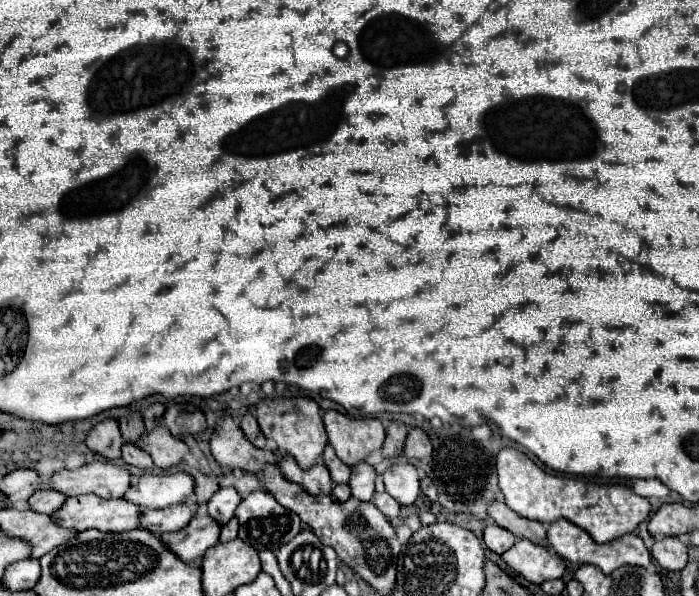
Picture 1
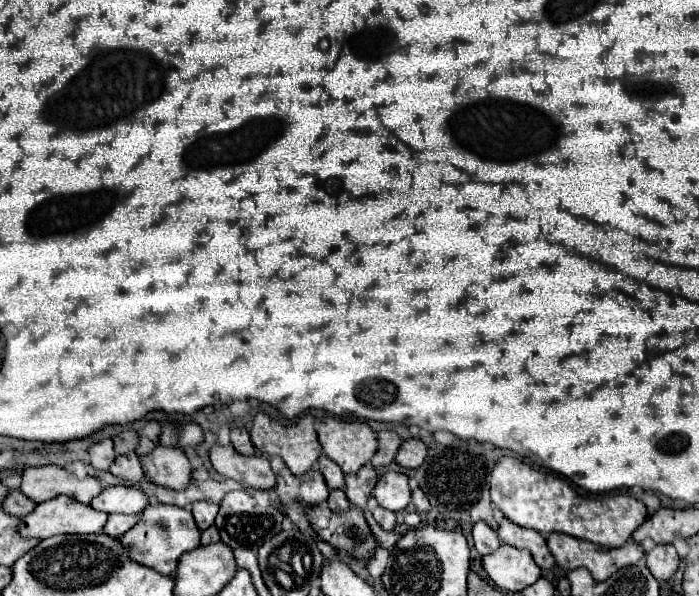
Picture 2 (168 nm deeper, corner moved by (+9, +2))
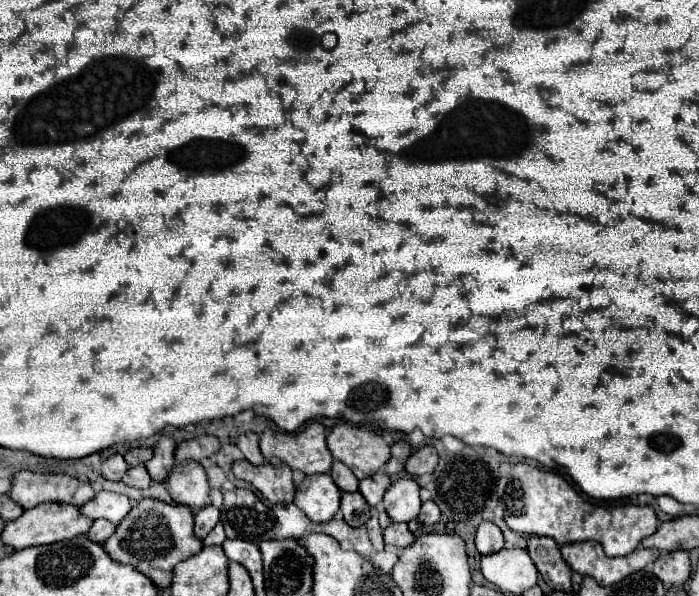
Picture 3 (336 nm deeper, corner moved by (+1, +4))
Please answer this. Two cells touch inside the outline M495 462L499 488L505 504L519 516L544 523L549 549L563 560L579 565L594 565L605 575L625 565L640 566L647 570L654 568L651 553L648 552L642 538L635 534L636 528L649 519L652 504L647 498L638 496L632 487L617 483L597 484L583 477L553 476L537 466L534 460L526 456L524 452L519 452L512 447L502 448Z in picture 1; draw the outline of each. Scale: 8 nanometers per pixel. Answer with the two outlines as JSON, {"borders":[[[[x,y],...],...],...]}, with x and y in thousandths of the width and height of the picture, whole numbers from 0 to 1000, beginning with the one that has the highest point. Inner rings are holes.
{"borders":[[[[718,752],[708,775],[714,819],[727,852],[742,866],[778,879],[801,869],[815,872],[843,893],[844,901],[858,913],[908,894],[910,886],[933,861],[931,842],[913,832],[904,817],[883,810],[854,812],[834,800],[791,799],[738,752]]],[[[804,869],[780,879],[780,889],[783,891],[784,918],[788,924],[793,924],[805,940],[814,940],[817,945],[850,948],[866,965],[894,948],[916,950],[926,956],[936,953],[934,935],[931,935],[931,928],[927,926],[926,916],[921,914],[918,903],[913,896],[893,896],[893,899],[887,899],[878,908],[858,913],[844,901],[843,893],[833,889],[830,883],[824,883],[815,872]]]]}

